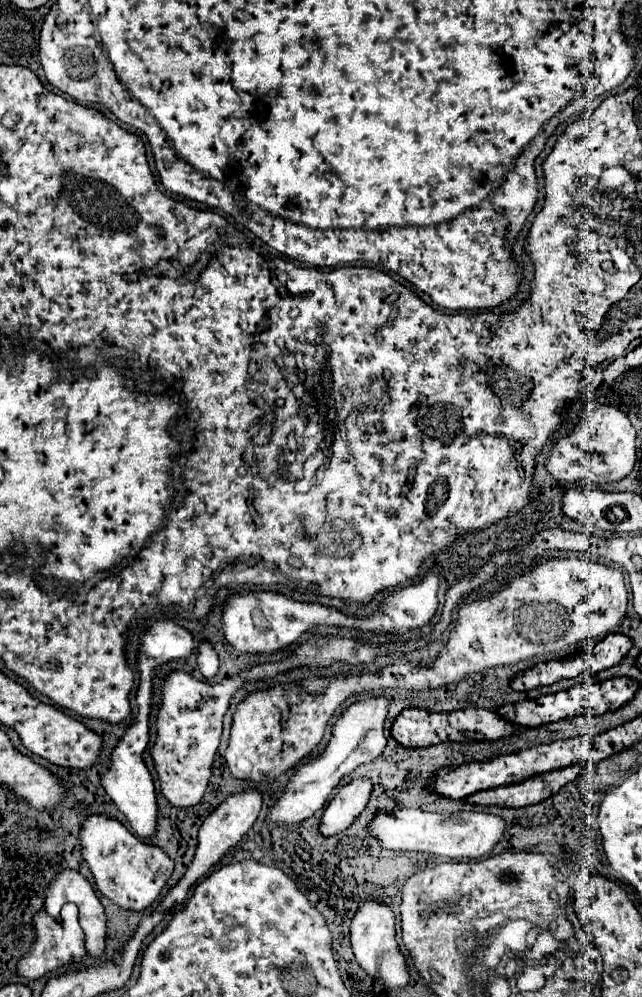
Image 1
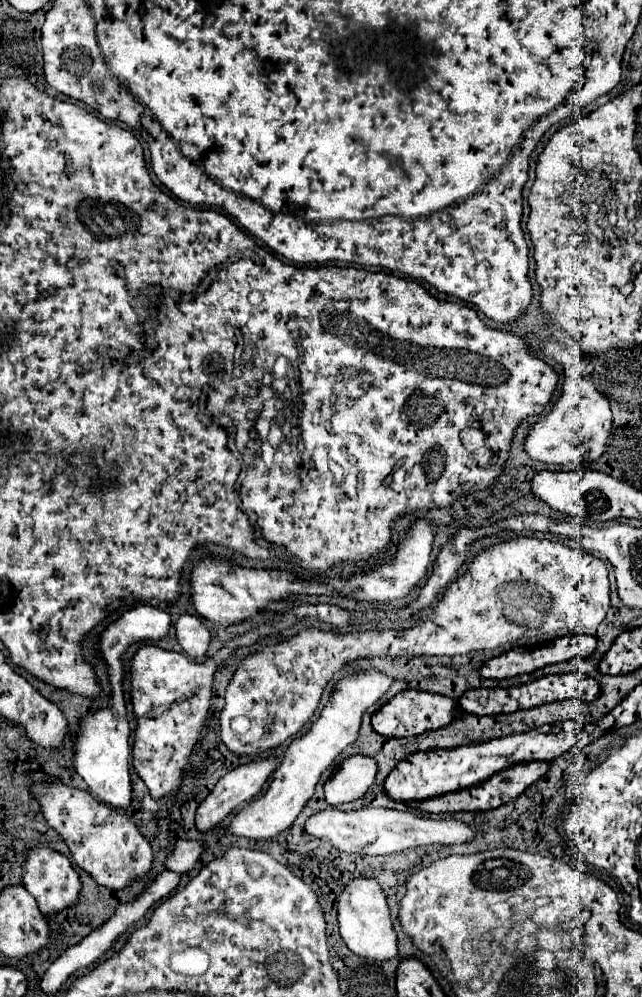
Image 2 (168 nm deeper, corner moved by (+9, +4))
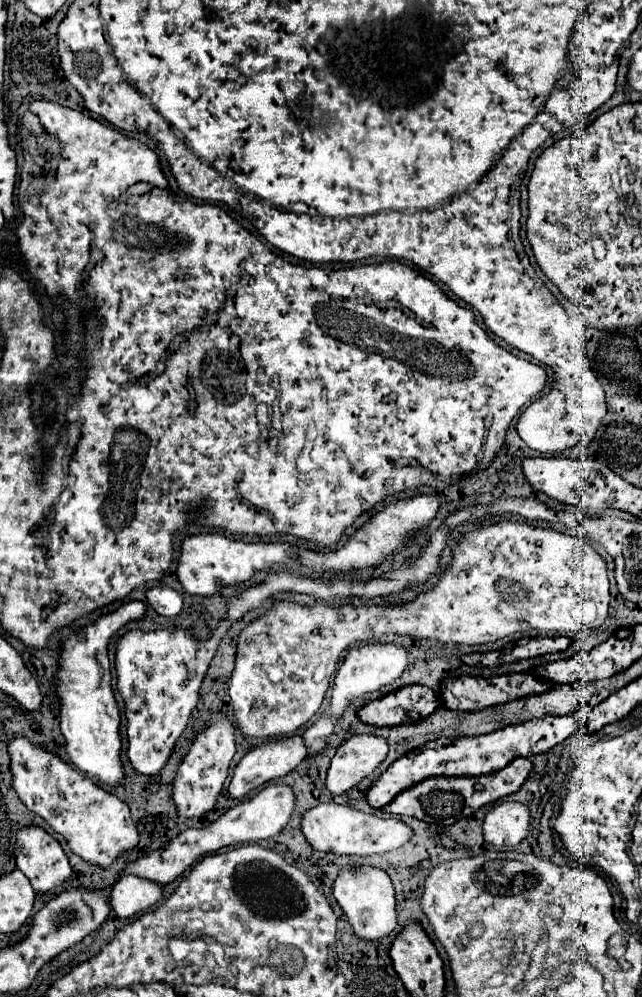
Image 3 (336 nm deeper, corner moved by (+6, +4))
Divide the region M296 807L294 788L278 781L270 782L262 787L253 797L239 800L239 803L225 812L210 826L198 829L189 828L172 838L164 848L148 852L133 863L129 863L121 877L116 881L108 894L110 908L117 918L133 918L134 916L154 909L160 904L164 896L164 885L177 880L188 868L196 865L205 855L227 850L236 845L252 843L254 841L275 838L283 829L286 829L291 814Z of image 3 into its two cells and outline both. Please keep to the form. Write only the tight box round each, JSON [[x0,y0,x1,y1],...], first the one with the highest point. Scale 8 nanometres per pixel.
[[122,781,295,885],[108,874,164,919]]

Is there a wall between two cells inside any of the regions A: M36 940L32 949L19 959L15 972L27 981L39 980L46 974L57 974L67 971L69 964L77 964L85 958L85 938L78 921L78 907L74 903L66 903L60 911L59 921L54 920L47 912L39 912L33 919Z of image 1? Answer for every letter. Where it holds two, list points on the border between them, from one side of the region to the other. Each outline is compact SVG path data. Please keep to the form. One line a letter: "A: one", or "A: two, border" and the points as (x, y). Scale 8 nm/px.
A: one

